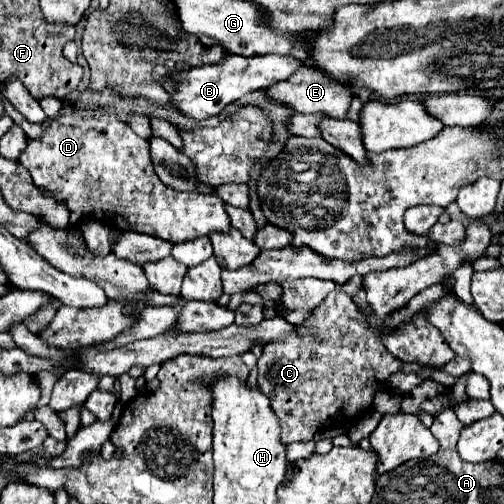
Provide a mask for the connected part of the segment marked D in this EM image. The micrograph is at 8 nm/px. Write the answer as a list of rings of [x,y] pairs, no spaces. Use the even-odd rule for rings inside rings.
[[[74,111],[62,113],[52,121],[52,127],[40,139],[28,139],[28,147],[22,153],[22,165],[30,171],[34,183],[52,191],[56,199],[68,205],[70,223],[76,225],[82,217],[94,217],[102,221],[102,215],[122,231],[136,231],[146,235],[156,235],[160,239],[172,239],[174,243],[186,243],[196,237],[210,233],[228,233],[230,217],[226,213],[226,203],[218,195],[202,195],[176,191],[160,181],[154,173],[154,165],[148,153],[148,141],[138,137],[124,121],[112,113],[102,115],[78,115]]]

